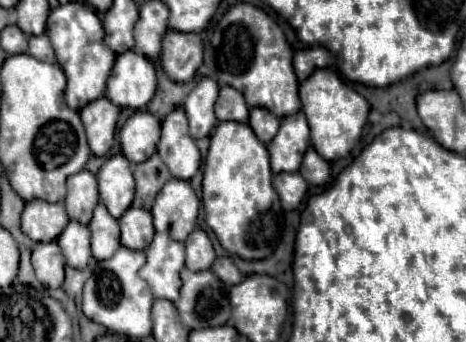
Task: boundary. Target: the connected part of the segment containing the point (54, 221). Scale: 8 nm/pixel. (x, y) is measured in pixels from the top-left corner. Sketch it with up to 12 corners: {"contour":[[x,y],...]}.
{"contour":[[32,199],[22,231],[54,241],[68,223],[64,203]]}

